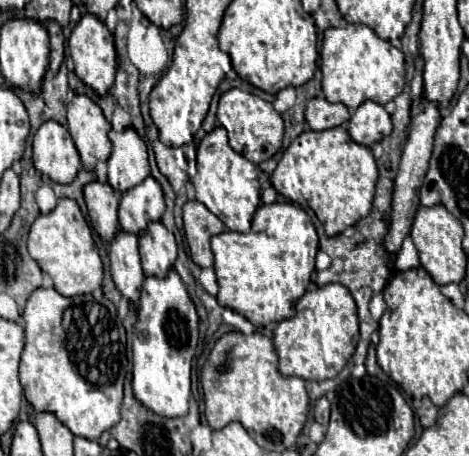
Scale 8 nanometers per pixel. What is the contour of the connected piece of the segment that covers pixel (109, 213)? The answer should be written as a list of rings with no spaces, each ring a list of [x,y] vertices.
[[[90,181],[84,185],[84,199],[88,205],[88,215],[96,233],[110,241],[118,231],[118,201],[120,195],[100,181]]]

